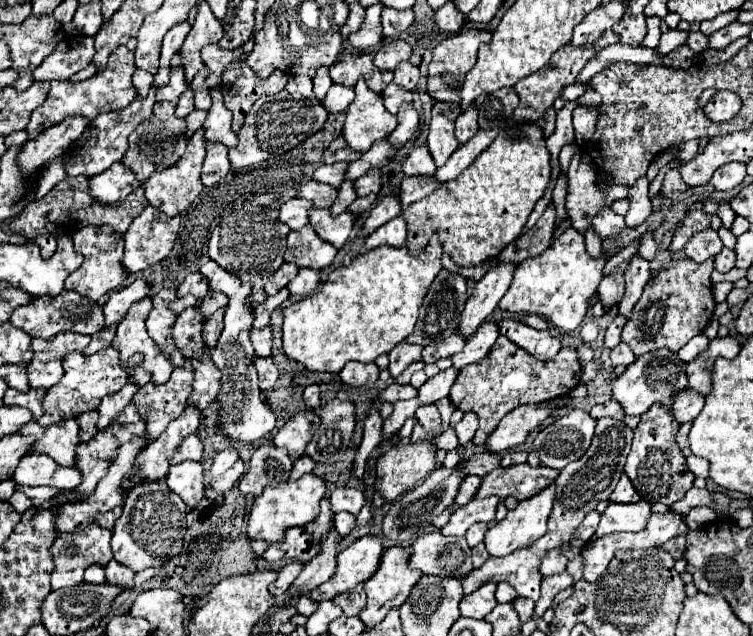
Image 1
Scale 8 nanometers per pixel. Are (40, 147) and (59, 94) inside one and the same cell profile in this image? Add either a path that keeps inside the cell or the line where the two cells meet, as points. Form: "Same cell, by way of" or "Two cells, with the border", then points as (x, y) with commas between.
Two cells, with the border (29, 139), (35, 139), (42, 131), (54, 125), (59, 125), (62, 121), (66, 120), (66, 117), (81, 115), (89, 119), (89, 121)

